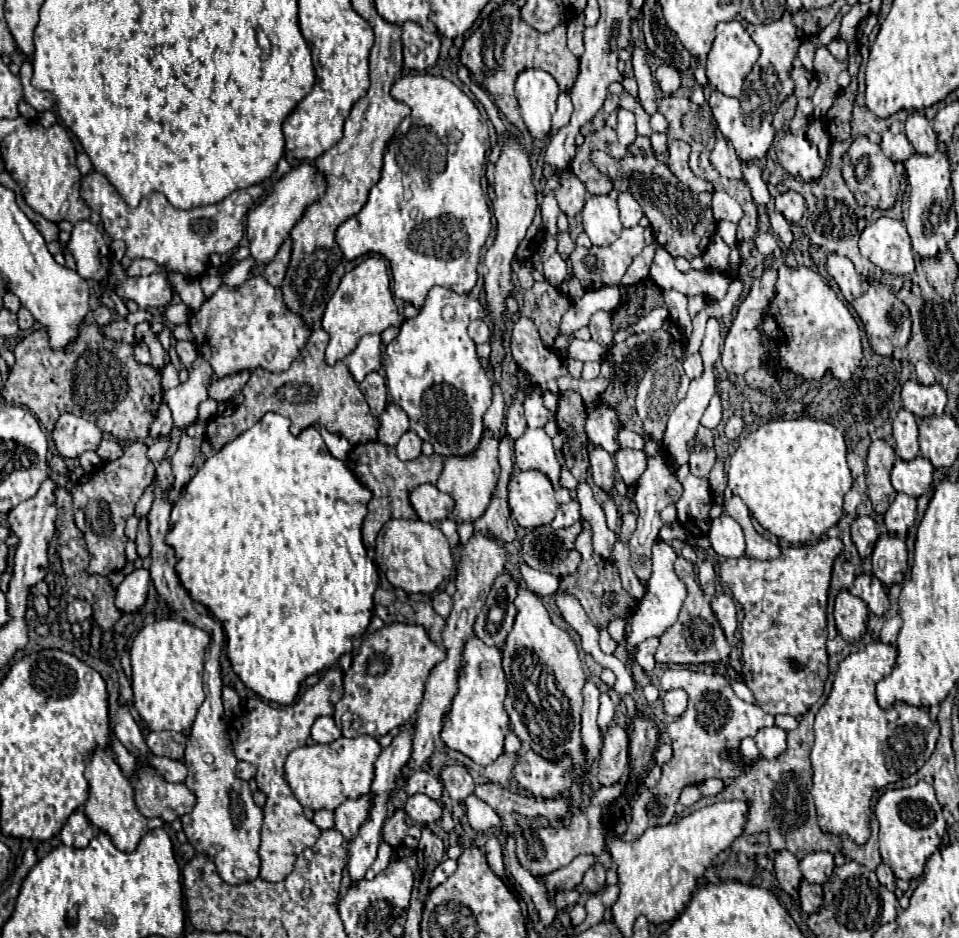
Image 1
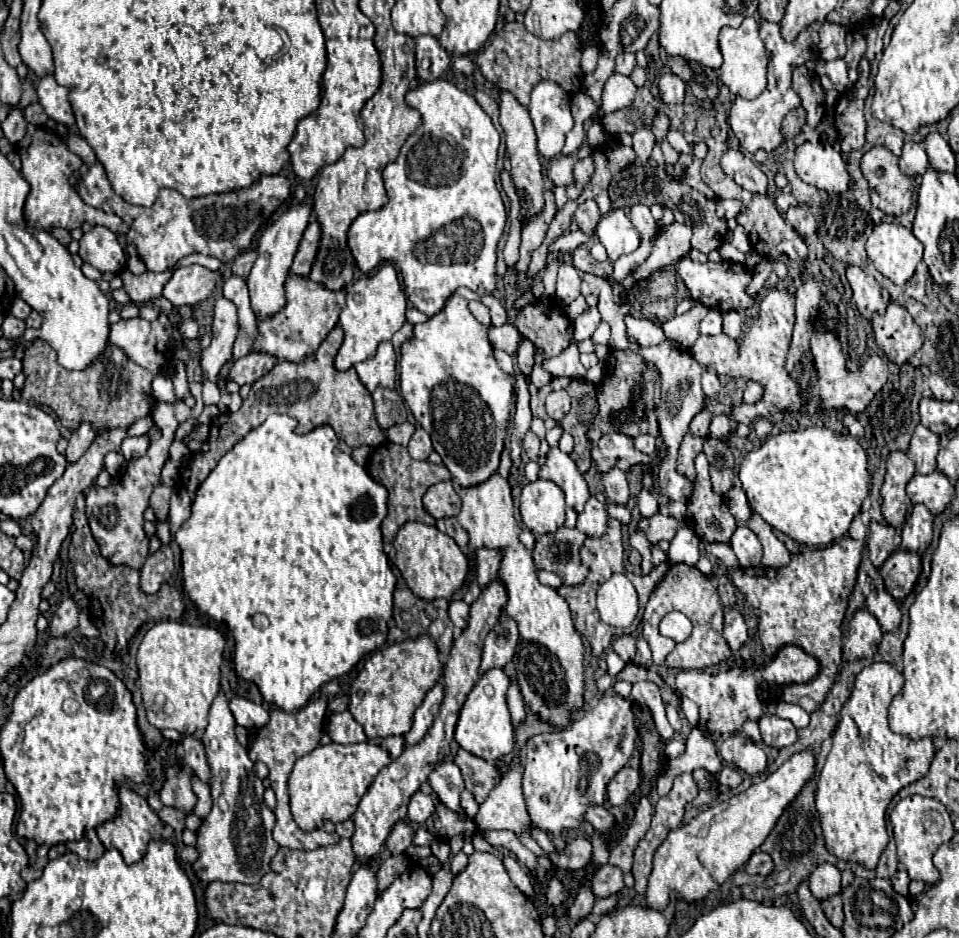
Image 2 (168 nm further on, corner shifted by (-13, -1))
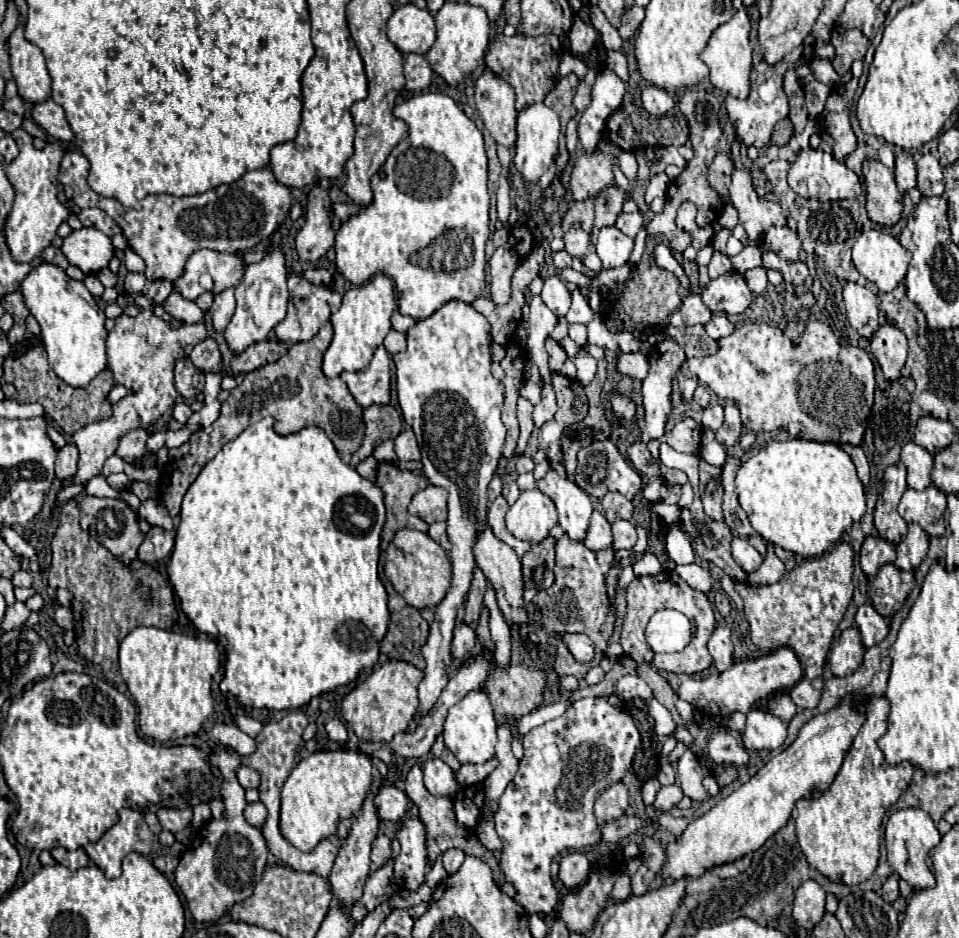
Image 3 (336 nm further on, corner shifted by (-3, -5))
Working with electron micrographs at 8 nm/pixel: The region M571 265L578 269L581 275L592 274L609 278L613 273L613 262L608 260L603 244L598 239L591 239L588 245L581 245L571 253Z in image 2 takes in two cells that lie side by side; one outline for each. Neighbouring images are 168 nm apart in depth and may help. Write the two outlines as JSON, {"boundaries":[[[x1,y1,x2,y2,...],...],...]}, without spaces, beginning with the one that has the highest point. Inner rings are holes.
{"boundaries":[[[591,239,590,243,587,246,591,252,591,255,593,256,593,259,596,259,596,261,600,262,605,262,608,260,605,247,603,247,603,244,600,243,598,239]],[[585,244,577,247,577,249,571,253,570,260,571,265,573,265,575,269,578,269,581,275,589,273,599,277,609,278,609,276,612,276,614,270,611,260,600,262,593,259,588,246]]]}

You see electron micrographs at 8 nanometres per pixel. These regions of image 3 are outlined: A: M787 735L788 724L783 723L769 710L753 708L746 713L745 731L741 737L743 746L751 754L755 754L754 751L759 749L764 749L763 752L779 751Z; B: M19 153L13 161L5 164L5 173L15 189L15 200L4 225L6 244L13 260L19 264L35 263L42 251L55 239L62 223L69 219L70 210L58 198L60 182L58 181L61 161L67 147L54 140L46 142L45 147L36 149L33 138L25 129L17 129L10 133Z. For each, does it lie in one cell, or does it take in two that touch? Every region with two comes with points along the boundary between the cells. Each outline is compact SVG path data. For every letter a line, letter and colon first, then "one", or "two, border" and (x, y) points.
A: one
B: one

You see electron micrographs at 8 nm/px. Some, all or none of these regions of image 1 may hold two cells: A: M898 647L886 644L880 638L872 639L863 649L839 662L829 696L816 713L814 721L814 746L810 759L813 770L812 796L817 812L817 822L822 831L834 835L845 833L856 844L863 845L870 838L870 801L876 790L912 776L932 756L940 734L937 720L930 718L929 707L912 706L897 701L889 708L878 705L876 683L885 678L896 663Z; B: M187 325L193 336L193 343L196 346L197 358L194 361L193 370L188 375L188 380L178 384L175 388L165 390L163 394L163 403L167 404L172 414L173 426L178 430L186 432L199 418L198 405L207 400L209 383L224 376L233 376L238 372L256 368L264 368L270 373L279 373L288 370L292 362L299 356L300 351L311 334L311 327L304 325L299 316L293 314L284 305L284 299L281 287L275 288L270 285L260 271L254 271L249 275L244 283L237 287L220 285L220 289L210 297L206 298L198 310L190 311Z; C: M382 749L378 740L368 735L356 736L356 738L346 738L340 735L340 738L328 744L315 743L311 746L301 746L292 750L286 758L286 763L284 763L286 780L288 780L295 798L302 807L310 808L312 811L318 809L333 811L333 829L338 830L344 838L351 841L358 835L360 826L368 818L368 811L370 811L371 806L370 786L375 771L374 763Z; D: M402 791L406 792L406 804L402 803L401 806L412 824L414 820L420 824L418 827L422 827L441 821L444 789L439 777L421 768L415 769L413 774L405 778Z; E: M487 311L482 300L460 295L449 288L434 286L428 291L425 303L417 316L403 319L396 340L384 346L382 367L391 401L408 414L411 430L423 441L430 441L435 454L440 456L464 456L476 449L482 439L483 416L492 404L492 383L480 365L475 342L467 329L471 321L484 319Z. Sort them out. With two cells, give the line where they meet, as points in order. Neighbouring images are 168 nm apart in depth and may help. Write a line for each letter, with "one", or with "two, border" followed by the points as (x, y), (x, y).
A: one
B: two, border (197, 353), (211, 368), (209, 382)
C: two, border (368, 795), (345, 799), (333, 811)
D: two, border (406, 797), (415, 793), (424, 793), (440, 803)
E: one

